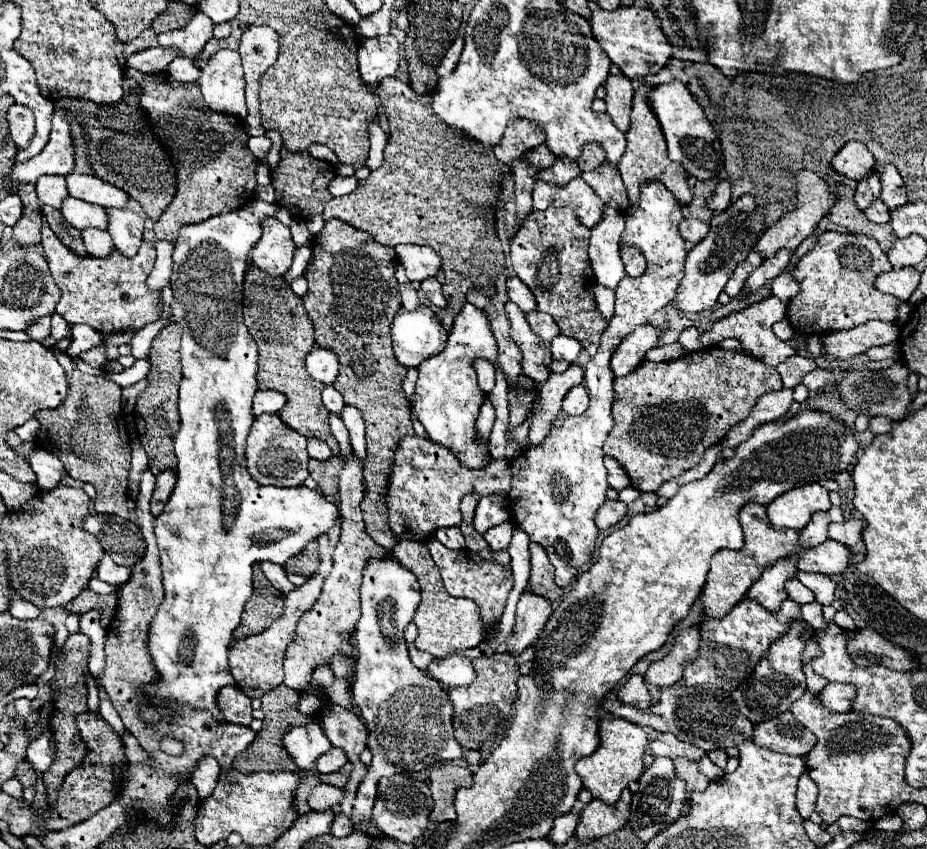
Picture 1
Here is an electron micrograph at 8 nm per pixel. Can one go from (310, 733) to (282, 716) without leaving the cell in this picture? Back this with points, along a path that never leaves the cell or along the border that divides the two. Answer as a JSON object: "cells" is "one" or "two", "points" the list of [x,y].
{"cells":"two","points":[[296,771],[296,764],[285,752],[282,739],[287,730],[295,726],[308,724],[312,717]]}

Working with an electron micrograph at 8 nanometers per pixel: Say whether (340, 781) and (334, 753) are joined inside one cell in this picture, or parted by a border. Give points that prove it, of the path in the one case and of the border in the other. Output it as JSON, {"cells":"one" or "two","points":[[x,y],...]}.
{"cells":"two","points":[[320,773],[330,774],[333,772],[337,772],[337,770],[340,770],[348,761]]}

